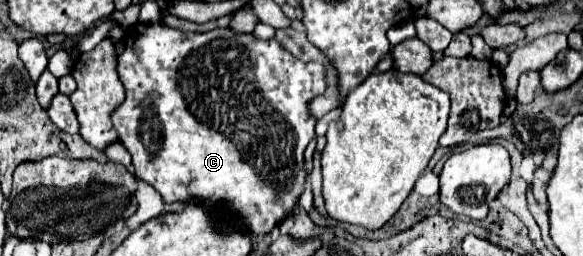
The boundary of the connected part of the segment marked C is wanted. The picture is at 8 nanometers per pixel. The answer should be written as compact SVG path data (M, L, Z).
M135 23L125 33L125 51L117 57L117 73L127 91L127 99L113 113L113 117L111 117L113 125L119 133L121 143L133 157L137 179L155 187L167 203L193 201L193 203L201 203L205 207L211 205L215 211L221 211L225 217L229 217L229 221L235 227L247 231L253 237L271 233L275 227L279 227L285 221L287 215L297 213L295 207L299 203L299 197L305 191L305 181L307 181L303 153L307 149L307 143L315 137L315 117L309 111L309 103L315 97L323 95L323 91L327 89L325 69L321 63L317 63L317 61L305 63L305 61L293 57L279 41L275 41L275 39L261 41L259 37L255 37L251 33L235 33L231 29L215 29L211 33L189 33L189 31L171 29L165 23L153 23L153 25Z

